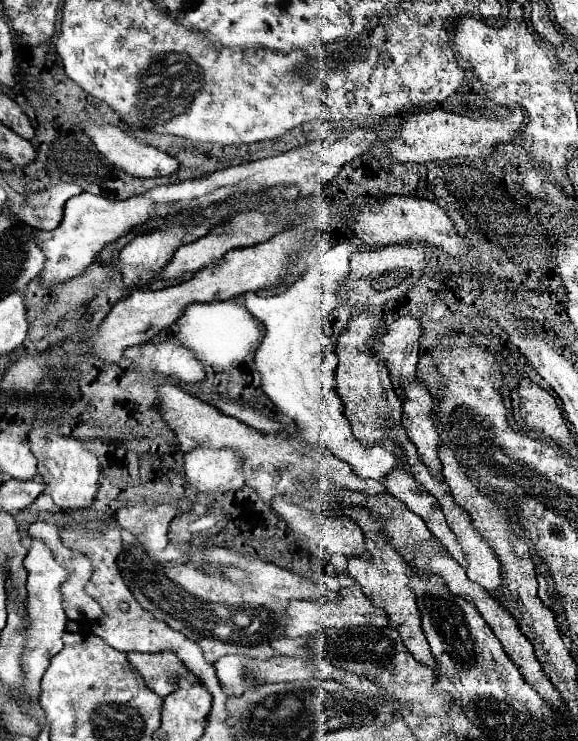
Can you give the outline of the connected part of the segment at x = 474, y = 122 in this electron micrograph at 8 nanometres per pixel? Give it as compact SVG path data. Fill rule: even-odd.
M444 109L420 111L412 115L400 131L400 137L388 139L388 155L394 163L428 163L436 159L450 157L468 157L470 160L484 160L502 143L512 139L524 123L522 111L512 111L508 119L470 119L462 115L446 113Z

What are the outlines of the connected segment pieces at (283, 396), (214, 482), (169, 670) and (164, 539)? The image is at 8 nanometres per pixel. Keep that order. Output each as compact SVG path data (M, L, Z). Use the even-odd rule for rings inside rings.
M302 277L288 291L274 297L258 297L256 293L246 293L246 309L268 329L254 357L262 389L274 401L276 409L292 417L298 425L308 427L308 421L310 425L316 423L318 441L326 441L326 449L332 451L338 459L346 461L360 477L384 483L386 473L396 469L396 457L380 443L364 447L354 439L350 423L342 413L344 405L336 395L334 371L338 367L338 355L330 343L330 337L320 331L320 323L314 315L318 289L308 287L312 285L306 277ZM284 343L286 349L292 347L292 351L284 351Z
M196 447L184 455L186 483L200 493L224 493L244 487L244 469L232 449Z
M158 651L158 653L128 653L128 659L132 667L144 677L146 687L152 689L154 693L166 697L172 689L174 675L186 675L186 679L198 679L180 659L174 651Z
M134 505L130 509L120 509L116 521L122 529L130 531L134 539L148 551L164 551L168 545L168 527L176 517L176 509L170 505L158 505L148 509L144 505Z

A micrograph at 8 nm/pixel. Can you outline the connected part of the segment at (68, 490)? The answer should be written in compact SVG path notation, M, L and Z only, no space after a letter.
M30 435L30 449L38 459L38 473L46 483L44 495L48 495L60 511L90 511L98 491L96 483L100 477L100 467L98 459L86 449L86 445L82 441L58 435Z

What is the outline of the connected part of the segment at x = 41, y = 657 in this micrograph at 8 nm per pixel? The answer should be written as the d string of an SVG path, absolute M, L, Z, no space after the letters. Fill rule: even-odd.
M38 539L32 541L30 551L24 559L24 567L28 571L28 603L30 603L30 635L26 635L26 647L22 651L22 671L26 671L26 691L30 691L30 699L38 703L40 699L40 679L50 663L50 659L62 649L62 633L66 625L66 615L62 613L62 595L60 585L68 579L68 571L60 567L52 551L40 543Z

